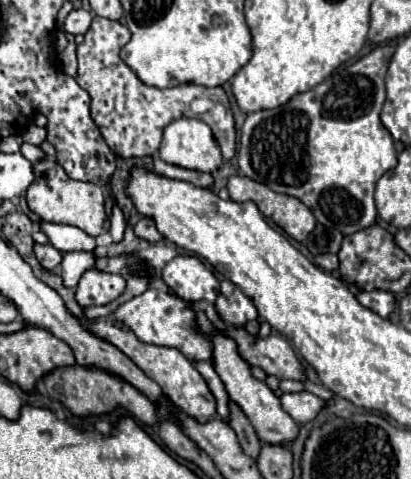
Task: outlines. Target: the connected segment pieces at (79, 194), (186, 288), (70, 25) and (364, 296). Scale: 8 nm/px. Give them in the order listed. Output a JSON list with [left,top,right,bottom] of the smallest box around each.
[[27,158,109,236],[161,256,219,302],[65,10,93,36],[357,290,395,318]]

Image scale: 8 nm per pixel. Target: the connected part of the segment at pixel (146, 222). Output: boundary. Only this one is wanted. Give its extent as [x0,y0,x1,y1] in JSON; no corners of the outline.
[135,218,163,242]

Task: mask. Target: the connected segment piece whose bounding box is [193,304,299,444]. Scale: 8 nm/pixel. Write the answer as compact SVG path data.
M193 304L193 308L197 310L197 322L199 322L201 332L211 336L211 340L213 340L213 368L221 376L231 402L235 402L245 412L245 416L253 424L255 432L263 444L291 444L299 434L299 424L295 420L291 420L291 416L287 416L287 412L283 412L279 398L269 390L269 386L251 376L249 364L245 360L241 360L241 356L237 354L235 342L231 338L219 336L215 326L207 320L205 312L197 304Z

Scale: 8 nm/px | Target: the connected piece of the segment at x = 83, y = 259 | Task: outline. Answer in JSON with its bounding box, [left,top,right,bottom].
[59,252,95,288]

